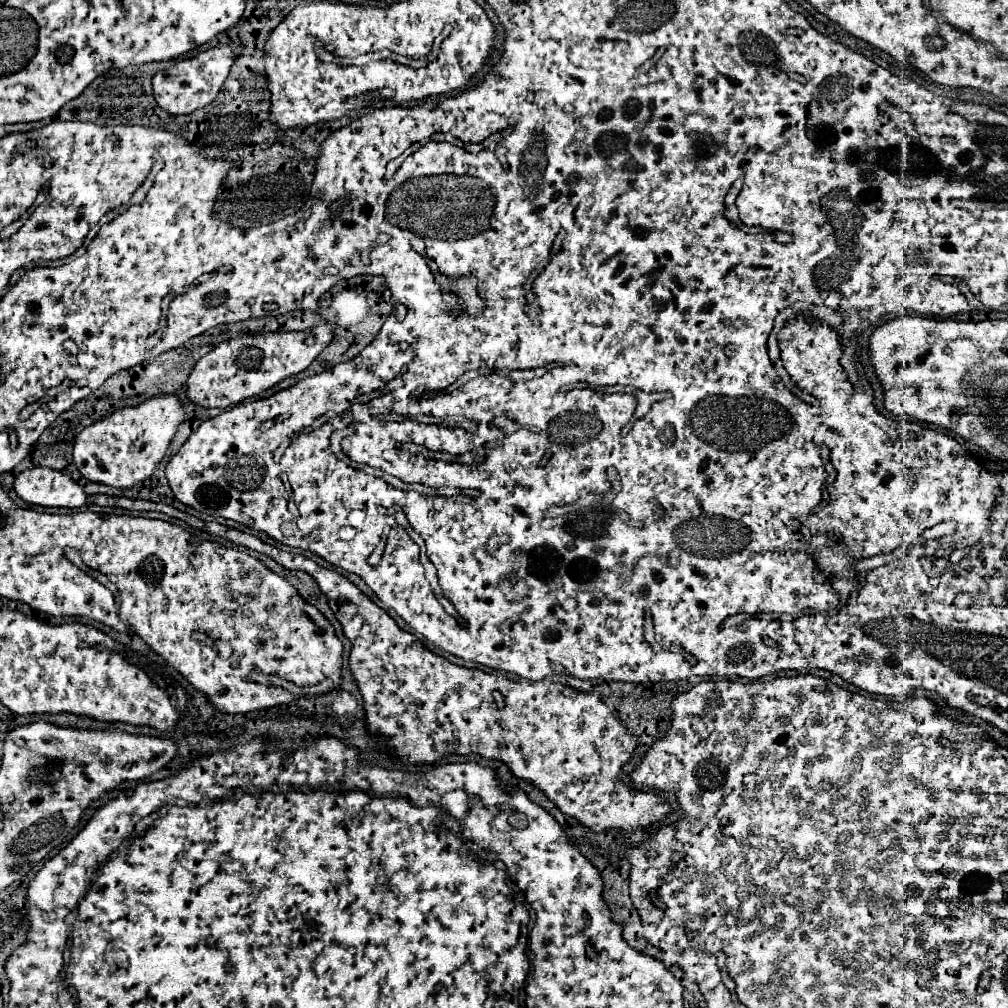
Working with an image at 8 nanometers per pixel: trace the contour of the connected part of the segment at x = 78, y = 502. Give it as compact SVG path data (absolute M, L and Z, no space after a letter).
M34 467L22 471L14 481L14 491L26 503L42 507L76 509L82 507L88 499L82 485L78 485L68 475L48 467Z

